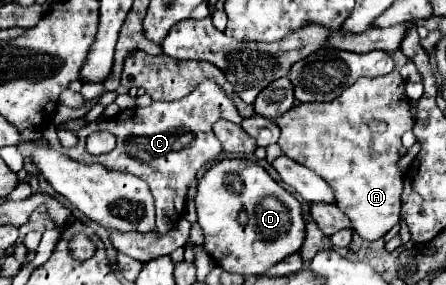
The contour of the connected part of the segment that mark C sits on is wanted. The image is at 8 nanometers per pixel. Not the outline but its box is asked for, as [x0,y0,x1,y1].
[44,79,242,235]

